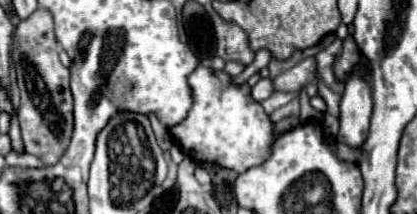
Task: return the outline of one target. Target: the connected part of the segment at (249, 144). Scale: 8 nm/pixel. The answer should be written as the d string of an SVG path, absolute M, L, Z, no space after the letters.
M196 67L188 77L188 85L192 89L192 109L182 123L168 127L172 139L188 157L194 161L212 161L220 167L244 173L270 155L274 125L260 103L250 97L248 85L236 87L230 75L210 67Z

